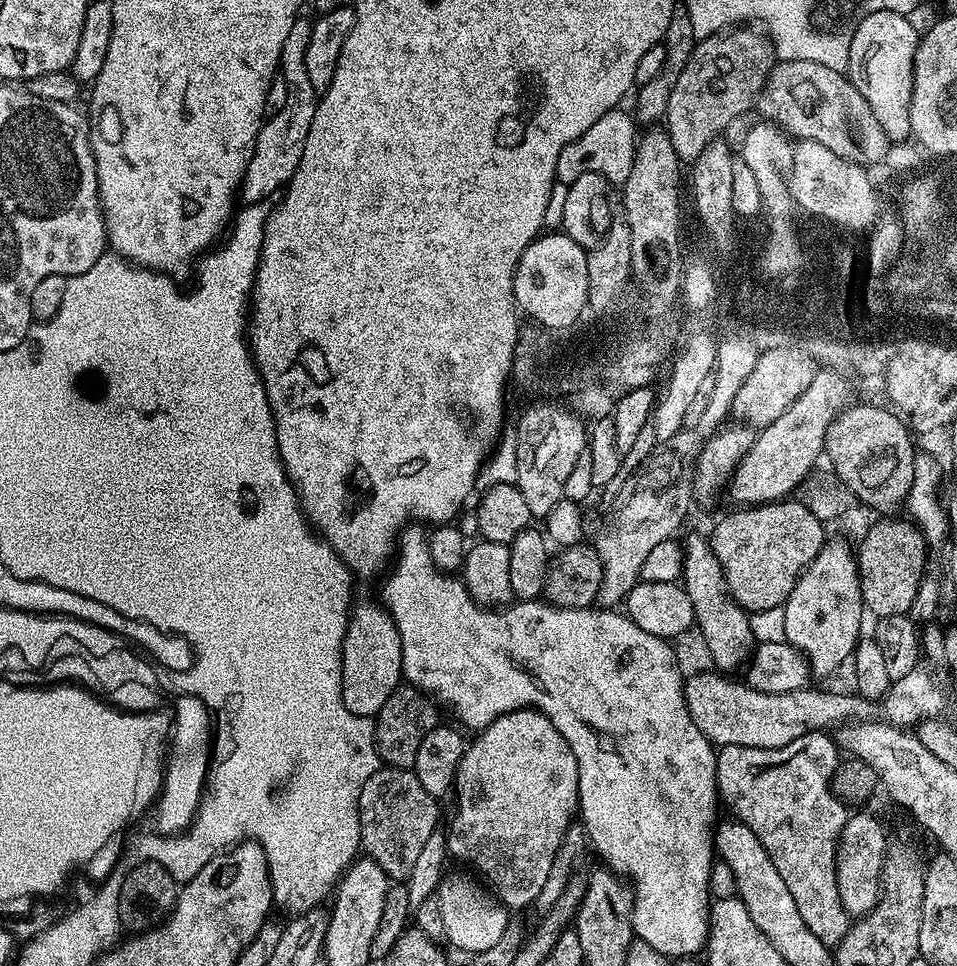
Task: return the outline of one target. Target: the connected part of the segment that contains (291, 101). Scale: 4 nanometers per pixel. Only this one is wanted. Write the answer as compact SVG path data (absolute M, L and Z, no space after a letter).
M301 16L294 22L286 36L286 42L282 46L280 55L280 78L287 84L286 104L282 110L275 112L260 128L254 154L246 166L244 180L239 186L238 192L245 205L257 204L260 200L269 199L277 190L281 191L291 180L301 164L303 147L306 137L310 132L310 125L317 113L319 93L311 85L310 77L306 71L306 49L310 44L310 34L313 23L307 17Z

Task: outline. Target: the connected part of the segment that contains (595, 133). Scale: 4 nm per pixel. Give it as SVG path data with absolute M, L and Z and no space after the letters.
M614 107L602 114L602 118L598 118L598 122L594 122L594 126L590 126L590 130L582 134L582 138L574 138L574 142L570 142L562 150L562 154L558 154L556 179L561 185L567 186L576 182L582 174L602 175L612 186L623 186L626 178L630 178L630 170L636 157L638 124L629 113L628 117L620 111L619 107Z

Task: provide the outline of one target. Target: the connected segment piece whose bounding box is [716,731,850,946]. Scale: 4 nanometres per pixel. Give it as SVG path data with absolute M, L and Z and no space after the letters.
M823 731L794 738L794 742L777 748L725 744L716 753L716 791L719 799L732 807L731 815L735 819L754 830L766 854L770 854L774 866L778 866L778 874L782 874L782 882L786 882L802 922L806 922L806 926L810 926L810 930L814 930L814 934L818 934L818 938L829 946L839 944L850 927L849 914L838 898L836 877L836 849L840 846L840 835L848 825L850 815L845 802L833 795L832 780L838 767L836 752L838 745L835 739Z

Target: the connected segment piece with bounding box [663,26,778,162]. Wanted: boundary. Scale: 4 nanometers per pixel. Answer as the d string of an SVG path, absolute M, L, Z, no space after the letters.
M755 27L724 30L717 35L703 37L694 54L690 54L686 70L682 70L674 91L670 93L663 118L670 142L681 162L696 160L704 147L717 139L731 120L738 119L743 112L753 111L756 95L778 57L765 33L755 32L752 28Z

